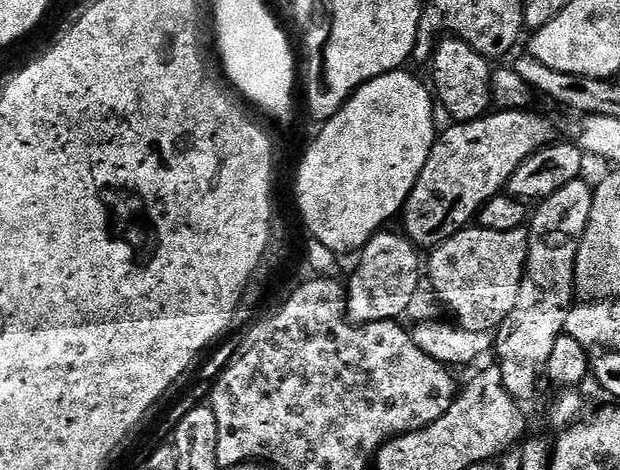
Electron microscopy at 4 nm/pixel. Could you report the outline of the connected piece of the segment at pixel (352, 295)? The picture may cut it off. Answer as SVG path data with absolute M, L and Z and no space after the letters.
M380 231L376 233L374 236L370 238L363 246L361 250L360 256L362 256L362 262L358 265L358 270L354 273L354 278L351 281L348 281L348 288L346 290L346 312L348 314L349 320L355 323L368 323L374 321L386 321L386 320L395 320L401 318L401 314L406 312L408 307L411 305L416 291L418 289L418 285L420 283L420 261L418 259L417 246L414 245L409 238L406 238L403 234L396 235L394 233L386 233L387 231Z

